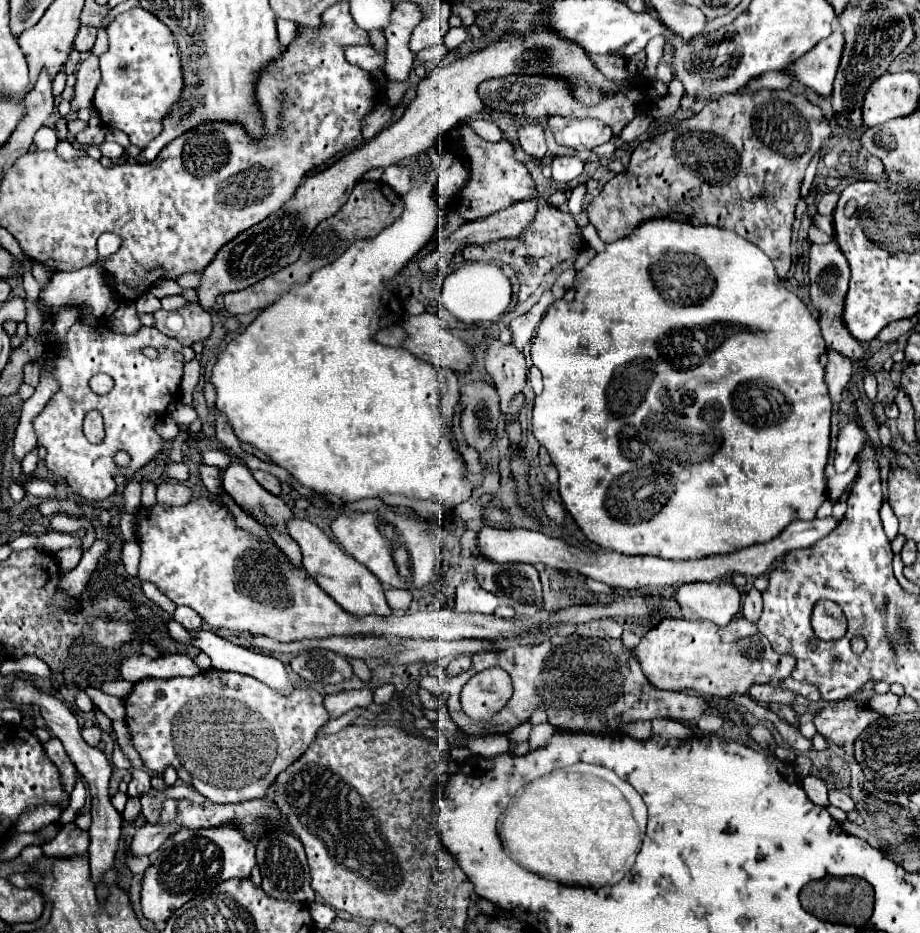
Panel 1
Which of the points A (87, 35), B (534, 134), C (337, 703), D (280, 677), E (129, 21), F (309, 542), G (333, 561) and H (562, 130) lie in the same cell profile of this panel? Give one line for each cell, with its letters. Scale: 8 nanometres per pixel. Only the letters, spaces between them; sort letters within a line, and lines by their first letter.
A
B
C
D
E
F G
H

